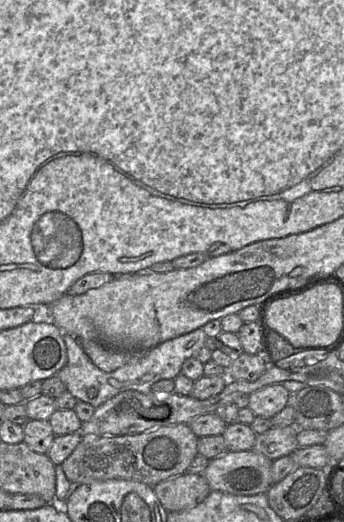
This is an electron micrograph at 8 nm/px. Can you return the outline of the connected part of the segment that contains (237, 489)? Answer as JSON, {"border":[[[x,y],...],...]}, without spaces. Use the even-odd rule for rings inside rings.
{"border":[[[253,449],[245,451],[226,451],[225,453],[210,459],[204,472],[199,474],[203,474],[211,491],[218,490],[234,495],[250,496],[259,493],[266,493],[273,485],[273,479],[271,476],[272,462],[273,461],[265,455]]]}

